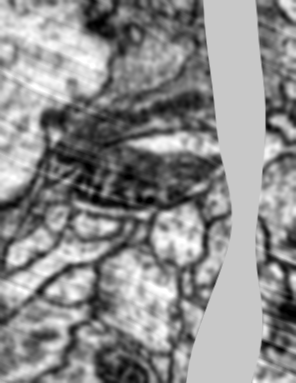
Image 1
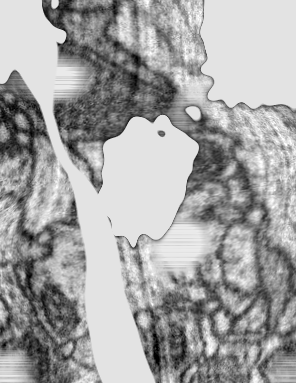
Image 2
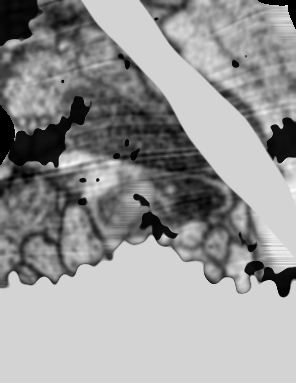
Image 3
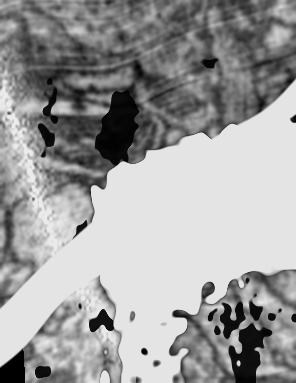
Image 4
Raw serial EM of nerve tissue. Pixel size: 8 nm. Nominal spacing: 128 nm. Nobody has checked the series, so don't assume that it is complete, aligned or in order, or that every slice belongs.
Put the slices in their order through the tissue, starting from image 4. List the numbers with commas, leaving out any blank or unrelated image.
4, 1, 3, 2

